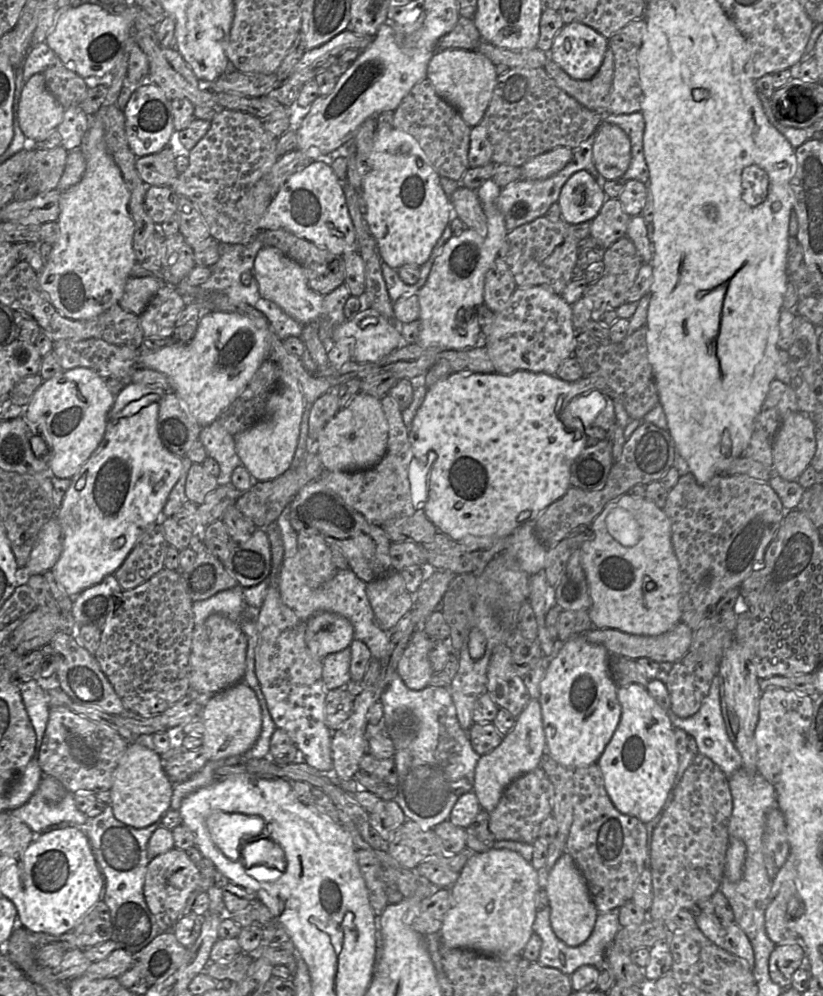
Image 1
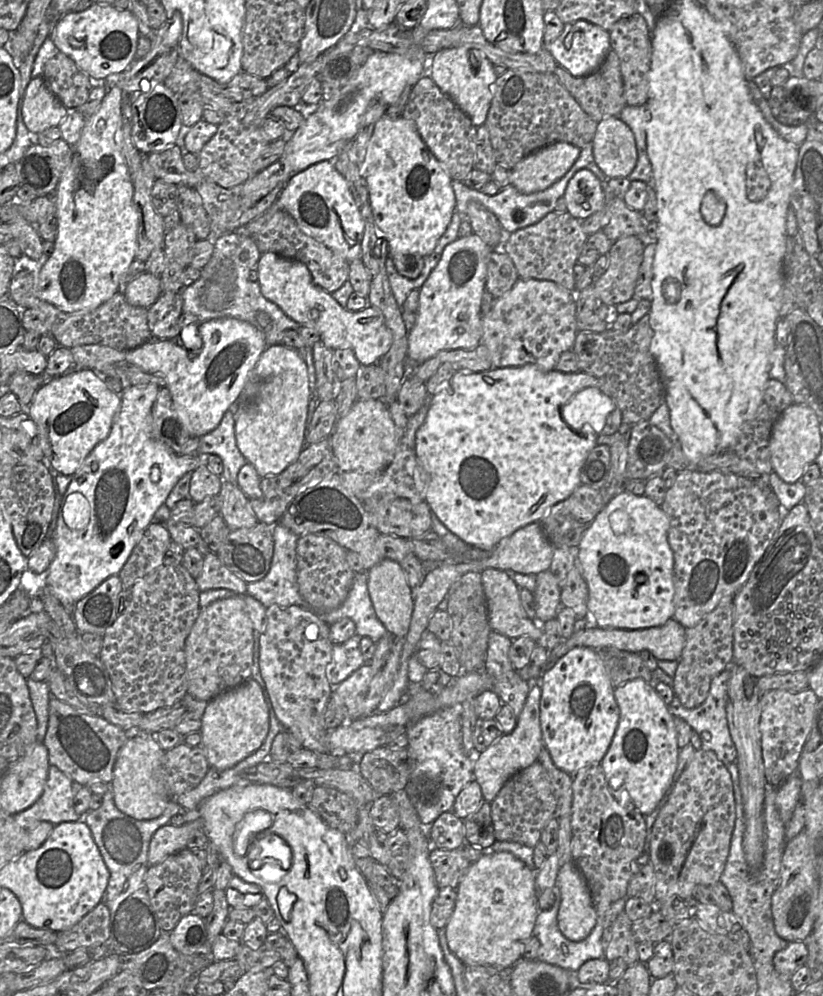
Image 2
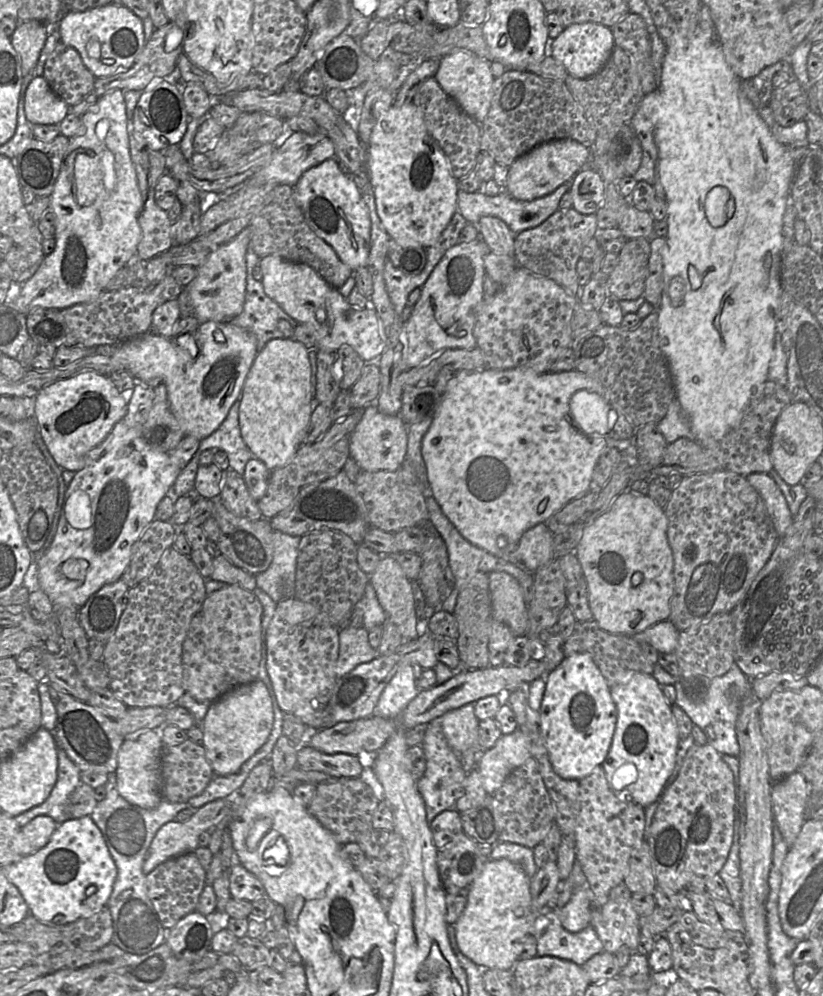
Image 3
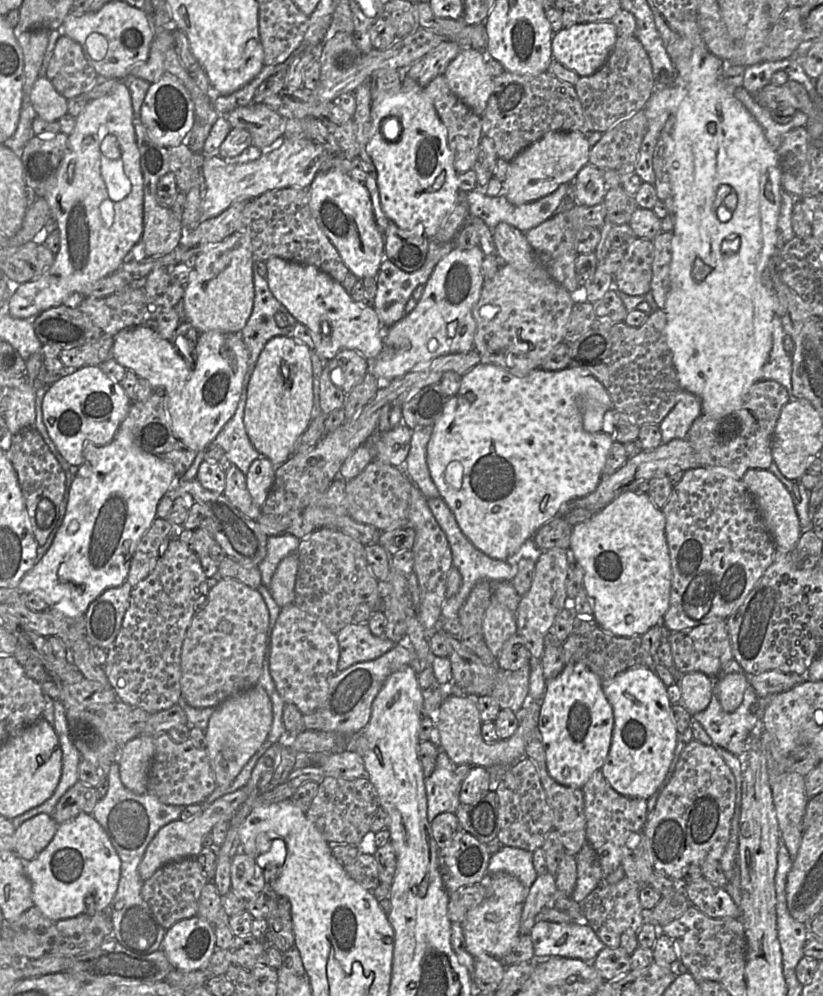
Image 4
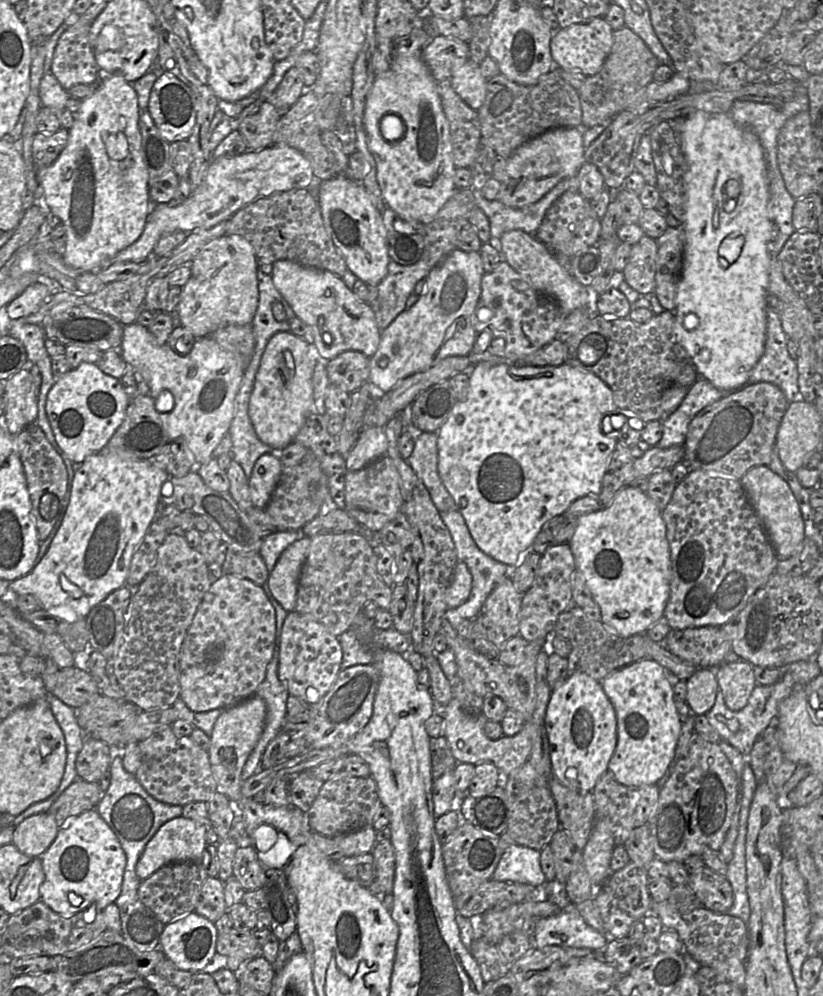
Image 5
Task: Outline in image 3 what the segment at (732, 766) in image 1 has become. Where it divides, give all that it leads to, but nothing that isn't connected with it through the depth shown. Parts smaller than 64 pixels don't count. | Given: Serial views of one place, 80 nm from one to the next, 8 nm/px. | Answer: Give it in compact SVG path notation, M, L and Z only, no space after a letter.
M734 662L732 667L722 676L715 677L710 681L708 692L703 700L690 700L685 694L681 682L676 681L675 704L679 706L699 726L706 735L707 743L719 754L727 754L738 757L740 748L736 736L735 724L744 703L752 703L759 700L755 697L752 689L752 679L747 677L739 666Z

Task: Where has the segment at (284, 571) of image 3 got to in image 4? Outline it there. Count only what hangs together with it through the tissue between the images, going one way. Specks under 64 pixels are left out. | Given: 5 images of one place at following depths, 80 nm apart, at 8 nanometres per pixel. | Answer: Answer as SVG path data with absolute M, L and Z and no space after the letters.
M292 534L269 536L266 555L257 566L261 573L261 585L269 588L272 576L279 562L287 555L297 552L301 539Z

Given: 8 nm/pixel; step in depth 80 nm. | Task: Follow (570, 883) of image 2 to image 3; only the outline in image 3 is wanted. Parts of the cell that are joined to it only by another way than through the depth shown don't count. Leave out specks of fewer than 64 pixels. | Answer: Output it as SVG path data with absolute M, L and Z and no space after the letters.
M587 886L575 888L567 904L559 909L559 919L562 926L571 933L577 933L591 921L592 892Z

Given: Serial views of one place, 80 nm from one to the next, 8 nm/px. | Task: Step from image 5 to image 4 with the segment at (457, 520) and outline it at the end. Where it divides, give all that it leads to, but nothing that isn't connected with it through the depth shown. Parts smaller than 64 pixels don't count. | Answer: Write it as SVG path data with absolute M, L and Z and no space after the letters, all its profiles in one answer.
M441 497L428 498L427 502L434 518L447 537L452 552L453 567L459 570L462 577L462 584L458 592L450 598L447 598L442 606L442 617L455 619L458 618L461 606L479 580L486 579L492 583L511 581L513 584L513 578L517 573L516 559L514 561L498 560L486 555L476 548L465 536L460 529L453 512Z

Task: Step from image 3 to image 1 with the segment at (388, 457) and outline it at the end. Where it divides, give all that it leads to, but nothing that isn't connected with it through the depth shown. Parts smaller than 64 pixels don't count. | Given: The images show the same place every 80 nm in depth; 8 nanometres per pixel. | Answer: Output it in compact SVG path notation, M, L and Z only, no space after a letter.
M360 392L320 431L315 440L315 449L325 470L369 469L378 464L387 452L388 430L381 399Z

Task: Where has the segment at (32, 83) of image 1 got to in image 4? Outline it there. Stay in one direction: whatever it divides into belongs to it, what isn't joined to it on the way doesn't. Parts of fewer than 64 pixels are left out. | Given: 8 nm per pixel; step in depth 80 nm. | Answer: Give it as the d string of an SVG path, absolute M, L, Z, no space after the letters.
M40 76L33 84L30 102L36 117L52 122L68 113L68 100L60 95L46 76Z

